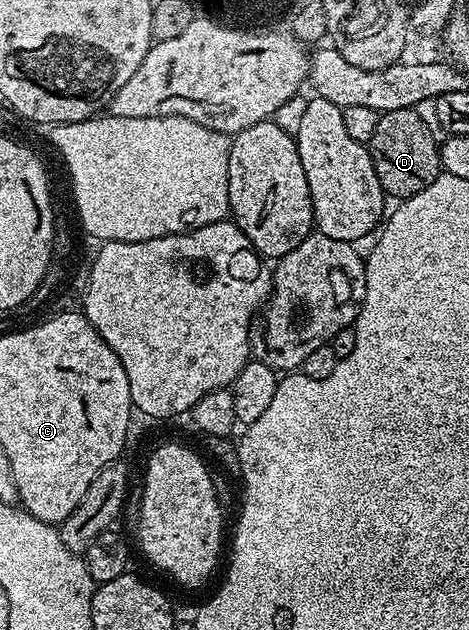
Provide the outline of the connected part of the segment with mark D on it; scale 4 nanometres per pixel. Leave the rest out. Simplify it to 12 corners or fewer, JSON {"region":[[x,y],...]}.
{"region":[[412,107],[380,113],[367,145],[398,201],[443,171],[438,137]]}

